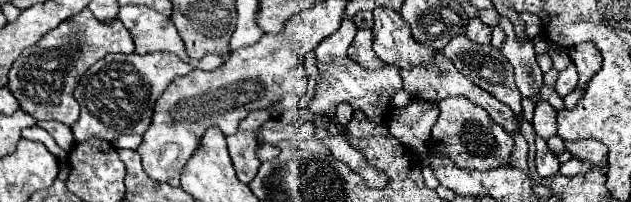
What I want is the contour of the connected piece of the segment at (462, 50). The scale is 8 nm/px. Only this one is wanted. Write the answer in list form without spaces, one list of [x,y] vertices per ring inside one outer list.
[[[454,36],[454,38],[446,44],[446,48],[444,48],[442,52],[444,52],[446,58],[450,58],[450,60],[454,62],[454,66],[456,66],[470,82],[474,82],[476,86],[480,86],[480,88],[484,88],[486,92],[490,92],[494,98],[498,98],[500,102],[504,102],[506,106],[510,106],[510,110],[512,110],[516,116],[520,116],[520,112],[522,112],[522,104],[520,104],[522,96],[520,96],[520,92],[518,92],[518,88],[516,88],[516,84],[514,84],[512,66],[510,66],[510,62],[502,56],[502,52],[500,52],[498,48],[474,44],[474,42],[468,40],[466,36]]]

